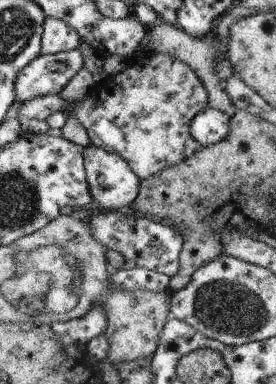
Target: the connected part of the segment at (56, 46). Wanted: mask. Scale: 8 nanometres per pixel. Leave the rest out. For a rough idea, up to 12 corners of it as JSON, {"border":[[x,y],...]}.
{"border":[[46,18],[40,54],[75,50],[78,34],[63,21]]}

